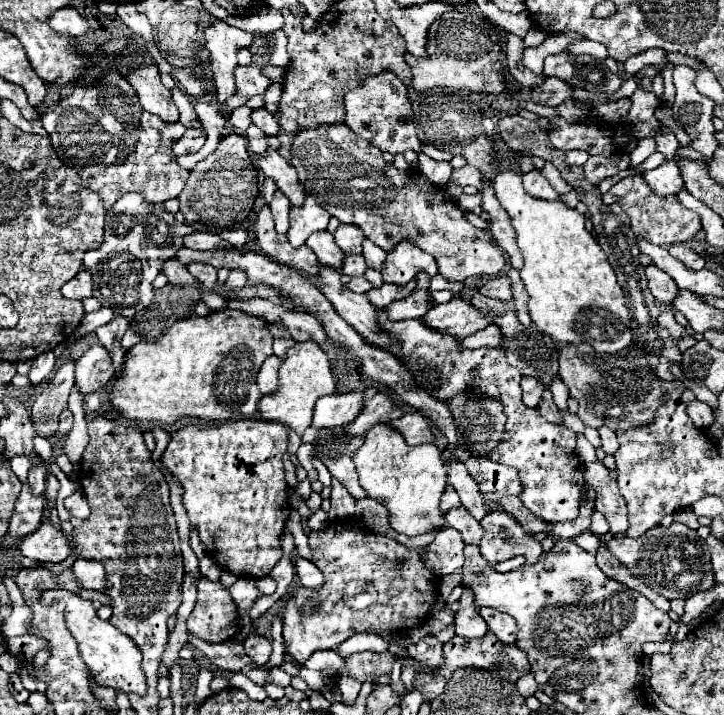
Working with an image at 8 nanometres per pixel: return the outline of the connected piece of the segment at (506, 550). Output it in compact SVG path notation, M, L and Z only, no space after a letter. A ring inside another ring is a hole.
M490 511L480 523L484 527L480 553L488 563L524 555L526 565L534 565L544 553L540 541L536 541L532 533L524 531L518 521L514 521L514 517L504 511Z

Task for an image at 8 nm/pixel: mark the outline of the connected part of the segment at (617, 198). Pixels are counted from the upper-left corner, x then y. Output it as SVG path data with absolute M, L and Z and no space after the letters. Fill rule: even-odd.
M628 175L622 181L618 181L608 193L602 195L604 205L618 203L624 213L632 219L632 231L638 237L644 237L652 241L654 245L667 246L674 243L683 243L691 240L702 229L701 218L698 213L682 207L676 199L676 195L670 197L658 197L652 193L652 189L642 181L642 175ZM648 201L662 201L662 203L648 203Z

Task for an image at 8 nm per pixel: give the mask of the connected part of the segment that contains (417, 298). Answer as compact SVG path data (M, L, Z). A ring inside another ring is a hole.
M418 273L416 281L418 281L418 289L410 297L394 301L390 307L386 307L390 321L420 319L428 311L426 293L428 293L428 285L430 285L430 277L426 277L426 273Z

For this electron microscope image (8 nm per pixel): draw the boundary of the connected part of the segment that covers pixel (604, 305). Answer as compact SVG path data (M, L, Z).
M504 171L504 173L498 173L498 175L494 177L492 185L494 185L494 191L496 191L496 197L498 197L500 205L502 205L502 207L506 209L506 213L512 217L512 225L514 225L514 229L516 229L516 233L518 233L518 247L522 249L522 255L524 255L524 269L520 271L520 275L522 275L522 281L524 281L526 291L528 291L528 295L530 295L530 299L528 299L528 313L530 313L532 321L536 323L536 327L538 327L542 333L546 333L546 335L550 335L552 339L562 341L562 343L590 343L590 345L592 345L596 351L600 351L600 353L616 353L618 349L628 347L628 345L630 345L630 313L628 313L628 309L626 309L626 297L624 297L624 293L622 293L622 289L620 289L620 285L618 285L614 267L608 263L606 253L602 251L602 247L598 245L598 241L592 237L592 233L586 229L586 217L580 215L576 209L568 209L568 207L566 207L564 203L560 203L560 201L542 201L542 199L530 197L530 195L524 191L524 187L522 187L522 175L518 175L518 173L506 173L506 171Z

